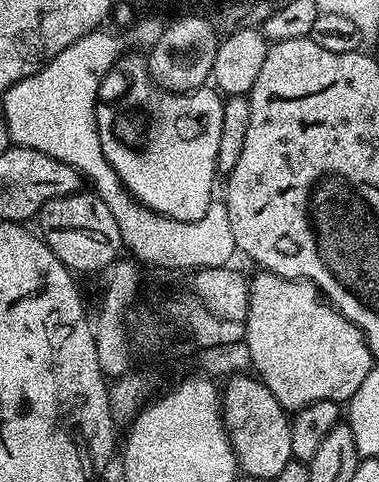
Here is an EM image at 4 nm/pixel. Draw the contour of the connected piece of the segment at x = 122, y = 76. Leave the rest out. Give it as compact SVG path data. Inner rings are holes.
M122 55L118 57L117 64L110 69L109 74L106 75L103 80L101 80L101 86L97 92L97 130L99 131L99 147L103 147L103 155L107 159L107 163L111 165L115 171L115 175L119 180L125 184L125 189L131 196L133 196L136 201L141 205L145 205L152 213L158 213L163 217L170 217L176 221L194 221L195 219L203 219L206 217L209 211L209 205L215 200L215 193L213 193L213 177L218 176L217 171L217 156L219 155L219 135L223 135L223 107L225 106L225 101L223 100L222 94L217 91L212 91L213 93L205 93L206 91L194 91L191 93L170 93L169 90L161 88L160 85L154 82L153 76L149 73L149 66L147 64L146 58L141 55L135 55L139 57L128 57L128 55Z

